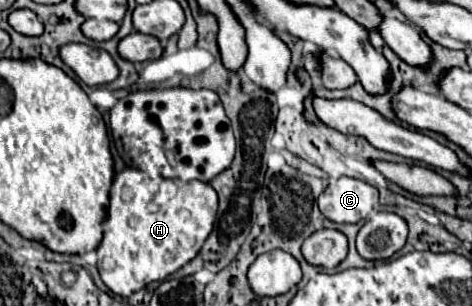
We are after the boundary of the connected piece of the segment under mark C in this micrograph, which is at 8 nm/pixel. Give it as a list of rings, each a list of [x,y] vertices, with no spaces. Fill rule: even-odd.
[[[343,176],[325,188],[325,192],[317,198],[317,206],[331,222],[357,224],[367,218],[377,200],[379,192],[375,186]]]

